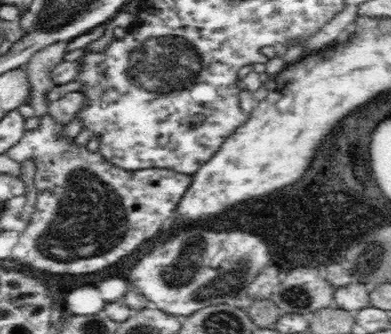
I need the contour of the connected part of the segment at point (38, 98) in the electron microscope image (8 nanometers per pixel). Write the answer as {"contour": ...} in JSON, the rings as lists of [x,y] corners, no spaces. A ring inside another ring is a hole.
{"contour":[[[52,42],[44,46],[42,50],[34,52],[31,60],[24,66],[27,78],[31,84],[31,106],[34,109],[34,117],[38,119],[40,126],[41,118],[47,114],[47,105],[44,103],[44,94],[54,88],[49,74],[56,65],[63,61],[63,56],[68,52],[68,42]]]}

